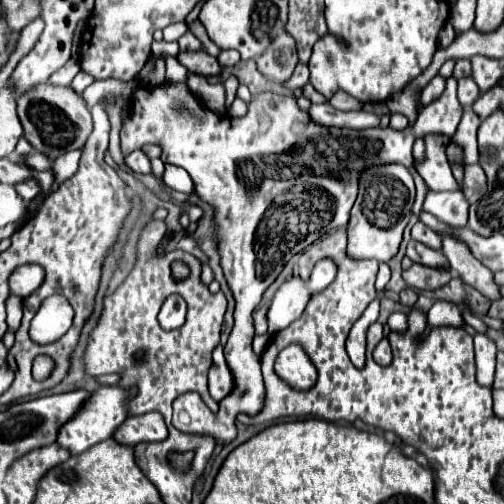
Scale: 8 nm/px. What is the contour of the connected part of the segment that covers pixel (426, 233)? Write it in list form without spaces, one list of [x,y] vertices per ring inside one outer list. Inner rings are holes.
[[[419,221],[411,229],[411,237],[431,249],[441,249],[441,237],[435,231],[431,231],[429,227],[423,227],[423,223],[419,223]]]

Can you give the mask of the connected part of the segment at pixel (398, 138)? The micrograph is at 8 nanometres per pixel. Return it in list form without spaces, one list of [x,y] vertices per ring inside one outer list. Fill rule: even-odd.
[[[197,73],[187,75],[187,85],[163,83],[157,87],[139,85],[135,89],[131,117],[121,129],[121,153],[129,155],[145,143],[159,145],[161,161],[183,167],[195,183],[195,193],[217,211],[221,267],[237,301],[235,327],[225,345],[227,365],[235,371],[235,391],[223,399],[219,413],[215,413],[211,425],[201,433],[215,435],[225,445],[237,435],[235,417],[243,411],[245,401],[263,399],[265,395],[259,357],[251,349],[255,335],[253,311],[263,291],[295,253],[303,251],[329,229],[347,225],[349,211],[357,199],[359,177],[365,169],[389,163],[411,167],[415,137],[427,133],[451,137],[459,125],[463,107],[457,101],[457,79],[449,77],[445,79],[441,97],[419,111],[413,127],[405,131],[391,127],[355,131],[317,125],[307,111],[299,109],[295,97],[275,93],[255,95],[243,117],[219,117],[225,115],[225,87],[221,83],[213,85]],[[193,91],[211,109],[207,109],[207,115]]]

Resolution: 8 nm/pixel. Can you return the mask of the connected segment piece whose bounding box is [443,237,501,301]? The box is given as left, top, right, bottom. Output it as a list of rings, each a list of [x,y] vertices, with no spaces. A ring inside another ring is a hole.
[[[443,237],[443,255],[447,257],[451,269],[463,279],[463,283],[475,287],[491,301],[501,299],[501,291],[499,285],[493,281],[493,273],[471,255],[465,243],[453,237]]]

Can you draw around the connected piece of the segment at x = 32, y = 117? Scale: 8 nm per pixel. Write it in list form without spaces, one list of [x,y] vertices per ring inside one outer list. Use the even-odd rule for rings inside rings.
[[[41,83],[25,91],[17,99],[17,115],[21,119],[25,139],[33,145],[33,149],[45,153],[51,161],[67,151],[81,149],[93,127],[91,113],[81,95],[77,95],[71,87],[55,87],[51,83]]]

